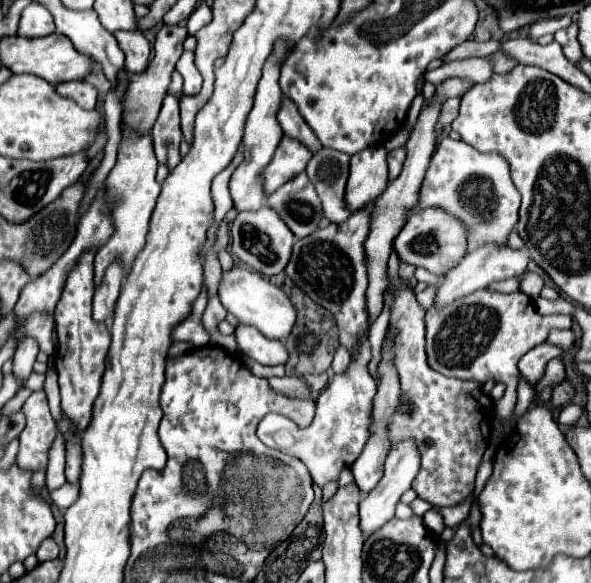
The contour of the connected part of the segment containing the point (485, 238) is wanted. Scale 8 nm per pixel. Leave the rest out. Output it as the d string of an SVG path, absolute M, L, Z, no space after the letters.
M444 136L430 160L430 168L420 188L420 208L440 206L454 218L464 222L468 230L468 252L484 244L506 244L508 234L518 222L520 194L510 182L508 162L500 154L482 154L462 140Z

